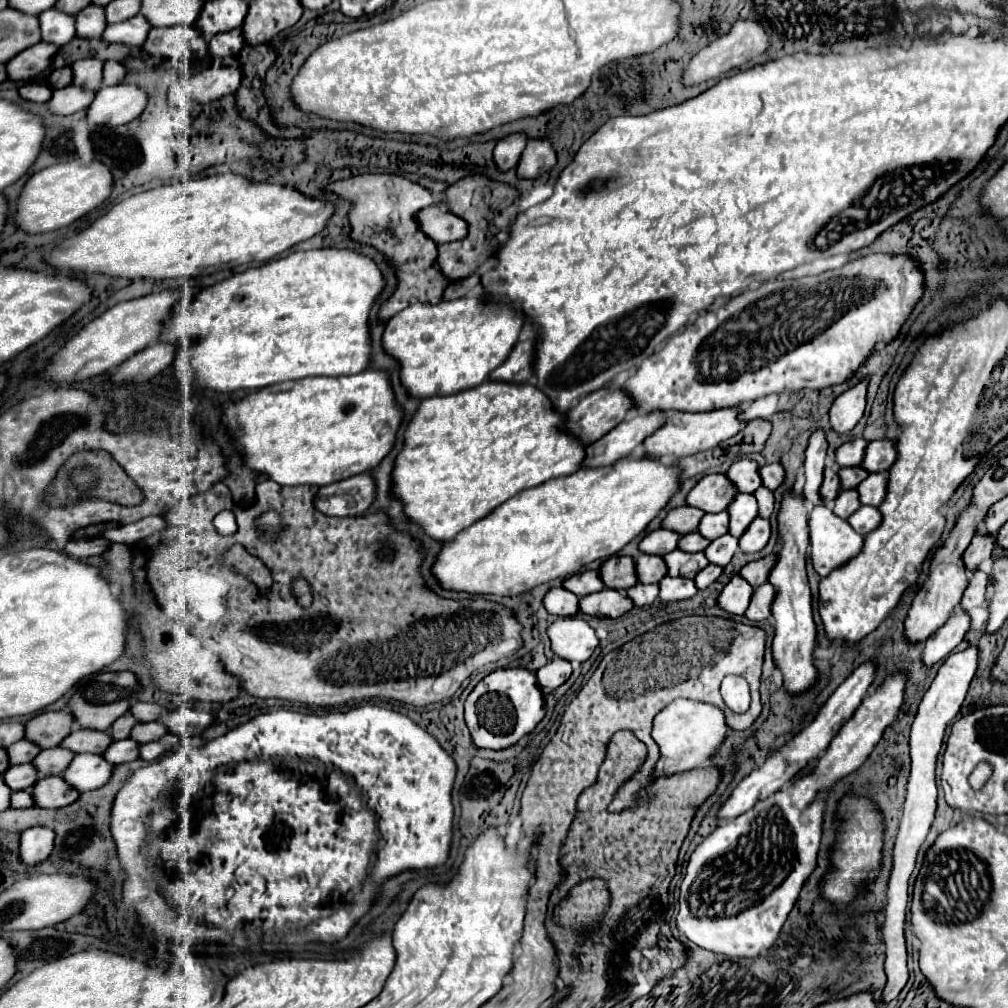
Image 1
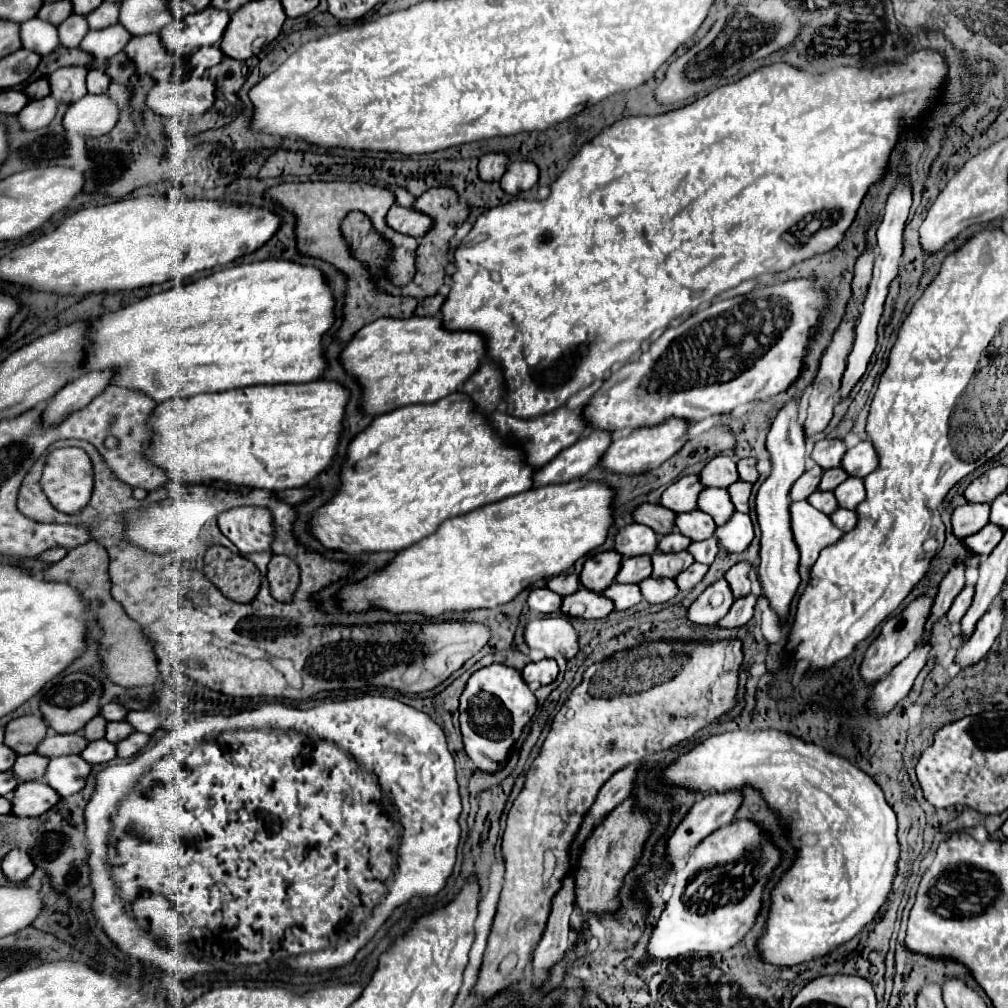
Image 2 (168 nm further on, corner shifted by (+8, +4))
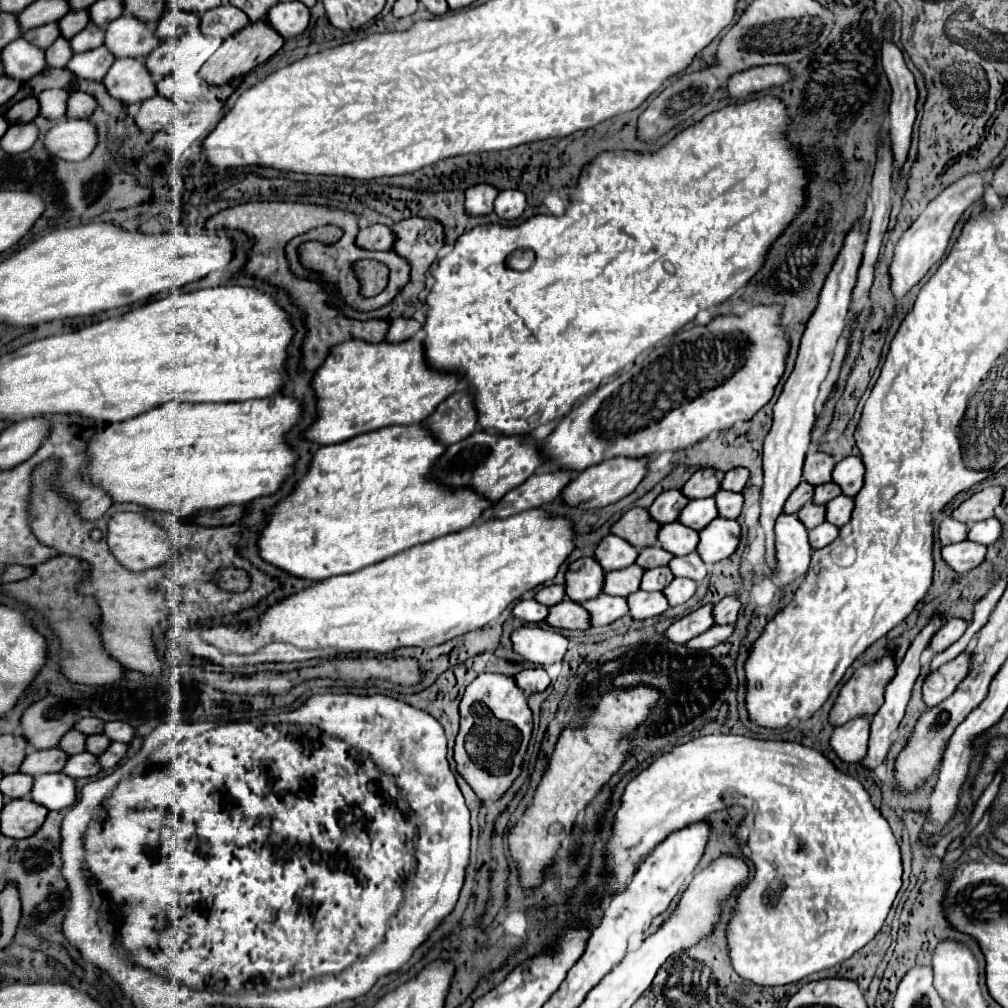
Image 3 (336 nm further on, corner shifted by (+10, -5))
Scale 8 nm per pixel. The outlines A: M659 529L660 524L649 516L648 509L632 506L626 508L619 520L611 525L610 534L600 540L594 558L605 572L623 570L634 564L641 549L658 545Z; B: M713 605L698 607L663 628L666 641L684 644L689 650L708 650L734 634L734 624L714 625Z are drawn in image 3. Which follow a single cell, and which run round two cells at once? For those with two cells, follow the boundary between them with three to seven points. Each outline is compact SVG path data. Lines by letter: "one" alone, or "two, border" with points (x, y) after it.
A: two, border (610, 533), (612, 532), (628, 541), (638, 551)
B: two, border (714, 625), (711, 625), (684, 644)

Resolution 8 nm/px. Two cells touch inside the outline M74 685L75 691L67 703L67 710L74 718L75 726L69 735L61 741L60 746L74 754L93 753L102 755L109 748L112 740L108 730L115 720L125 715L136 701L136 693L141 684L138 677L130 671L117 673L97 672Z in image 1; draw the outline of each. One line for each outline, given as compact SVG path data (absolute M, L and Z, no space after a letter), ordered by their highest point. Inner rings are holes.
M130 671L97 672L82 680L74 685L75 691L66 708L68 712L71 712L76 726L97 731L108 732L115 720L131 709L131 705L136 701L135 695L141 688L138 677Z
M73 726L69 735L61 741L60 746L69 749L74 754L93 753L102 755L109 748L112 740L108 732L93 729L83 729Z

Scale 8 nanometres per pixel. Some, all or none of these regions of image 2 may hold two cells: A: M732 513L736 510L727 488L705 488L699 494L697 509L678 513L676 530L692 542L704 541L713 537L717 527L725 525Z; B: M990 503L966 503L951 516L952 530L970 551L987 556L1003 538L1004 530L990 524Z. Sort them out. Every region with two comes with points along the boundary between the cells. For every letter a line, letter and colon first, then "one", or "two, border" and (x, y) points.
A: two, border (697, 508), (706, 512), (718, 525)
B: two, border (989, 524), (985, 524), (977, 532), (962, 539)

